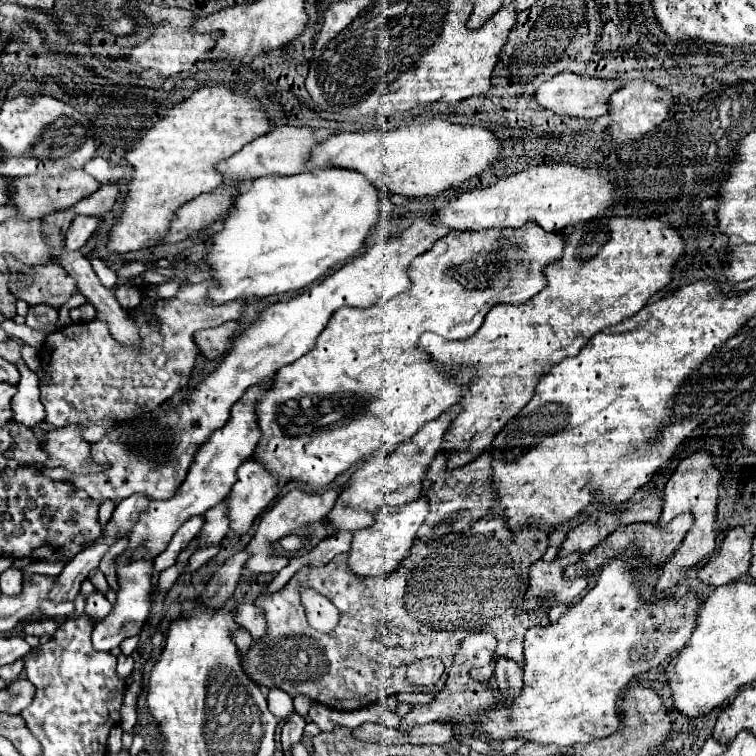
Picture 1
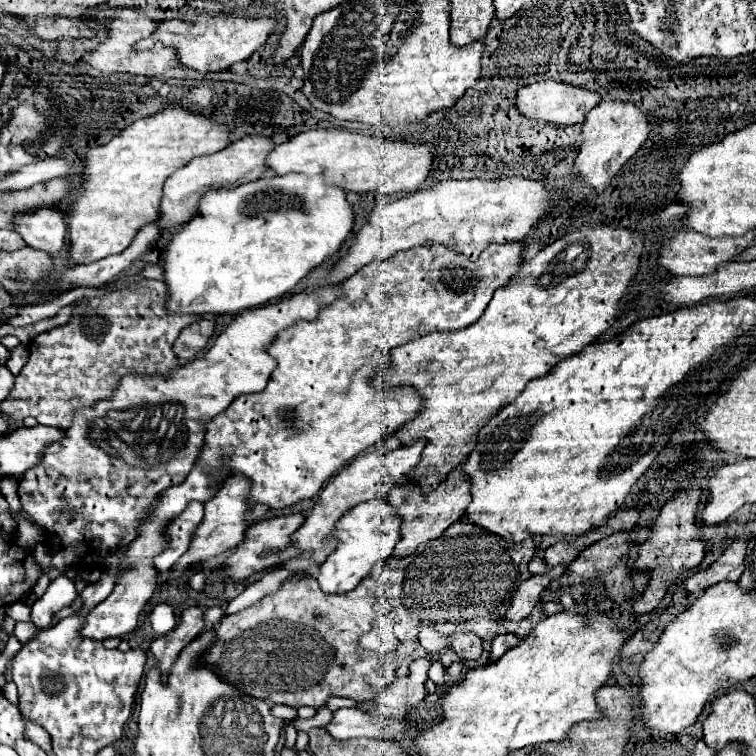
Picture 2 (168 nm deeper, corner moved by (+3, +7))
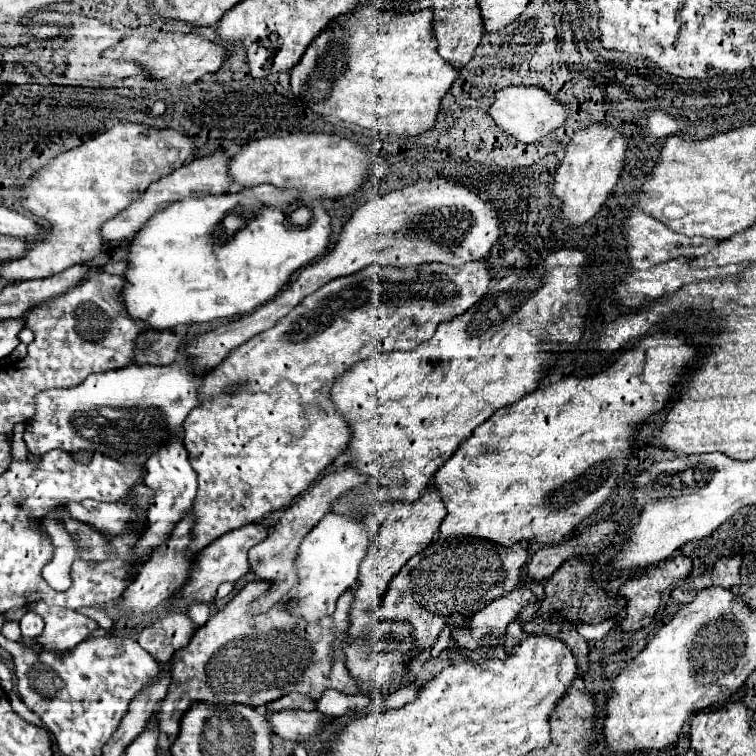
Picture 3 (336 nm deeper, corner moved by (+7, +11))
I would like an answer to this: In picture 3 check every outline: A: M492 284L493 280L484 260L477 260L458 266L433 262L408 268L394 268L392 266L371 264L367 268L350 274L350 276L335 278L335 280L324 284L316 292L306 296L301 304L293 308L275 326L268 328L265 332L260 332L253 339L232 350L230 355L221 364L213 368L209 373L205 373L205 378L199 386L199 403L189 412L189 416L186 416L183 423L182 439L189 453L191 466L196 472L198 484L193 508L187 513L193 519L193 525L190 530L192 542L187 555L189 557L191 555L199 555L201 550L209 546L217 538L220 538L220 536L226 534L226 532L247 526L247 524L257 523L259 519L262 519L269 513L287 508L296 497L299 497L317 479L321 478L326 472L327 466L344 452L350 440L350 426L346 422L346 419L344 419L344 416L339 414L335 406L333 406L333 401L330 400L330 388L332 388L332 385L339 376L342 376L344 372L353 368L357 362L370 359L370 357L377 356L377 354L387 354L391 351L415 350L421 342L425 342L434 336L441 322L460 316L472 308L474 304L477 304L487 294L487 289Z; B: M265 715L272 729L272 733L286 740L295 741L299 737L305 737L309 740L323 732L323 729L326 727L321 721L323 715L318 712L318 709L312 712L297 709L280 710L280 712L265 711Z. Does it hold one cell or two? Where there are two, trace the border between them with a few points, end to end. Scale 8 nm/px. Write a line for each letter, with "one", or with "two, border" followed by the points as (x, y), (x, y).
A: one
B: one

